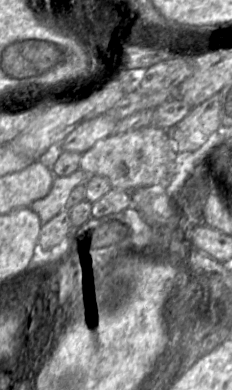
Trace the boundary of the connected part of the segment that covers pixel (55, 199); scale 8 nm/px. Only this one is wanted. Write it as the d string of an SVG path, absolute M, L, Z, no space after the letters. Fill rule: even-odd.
M80 168L67 177L54 176L50 192L44 198L34 201L29 208L35 212L42 225L64 210L71 191L78 185L86 185L94 175L85 173Z

